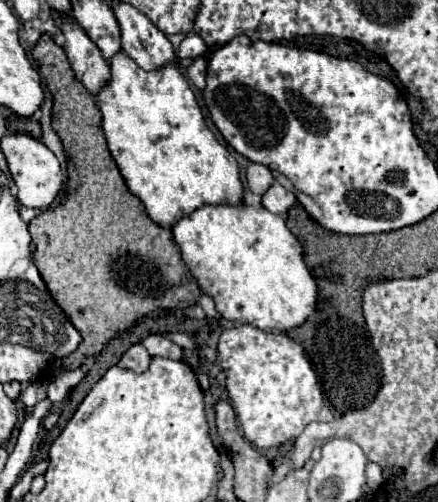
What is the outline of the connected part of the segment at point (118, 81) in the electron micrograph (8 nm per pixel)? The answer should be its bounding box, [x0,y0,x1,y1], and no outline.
[98,50,244,228]

